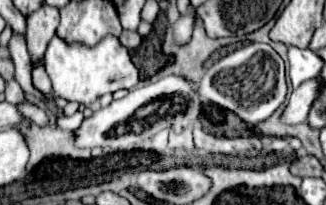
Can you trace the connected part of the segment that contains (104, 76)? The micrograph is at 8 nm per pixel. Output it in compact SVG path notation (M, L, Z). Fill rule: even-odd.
M52 37L46 51L46 73L52 81L52 89L58 97L66 101L76 101L80 105L90 105L98 101L98 97L106 93L114 93L116 89L134 89L140 81L140 73L134 67L130 53L124 45L120 45L118 37L104 37L94 47L82 47L78 43L68 45L58 37Z

